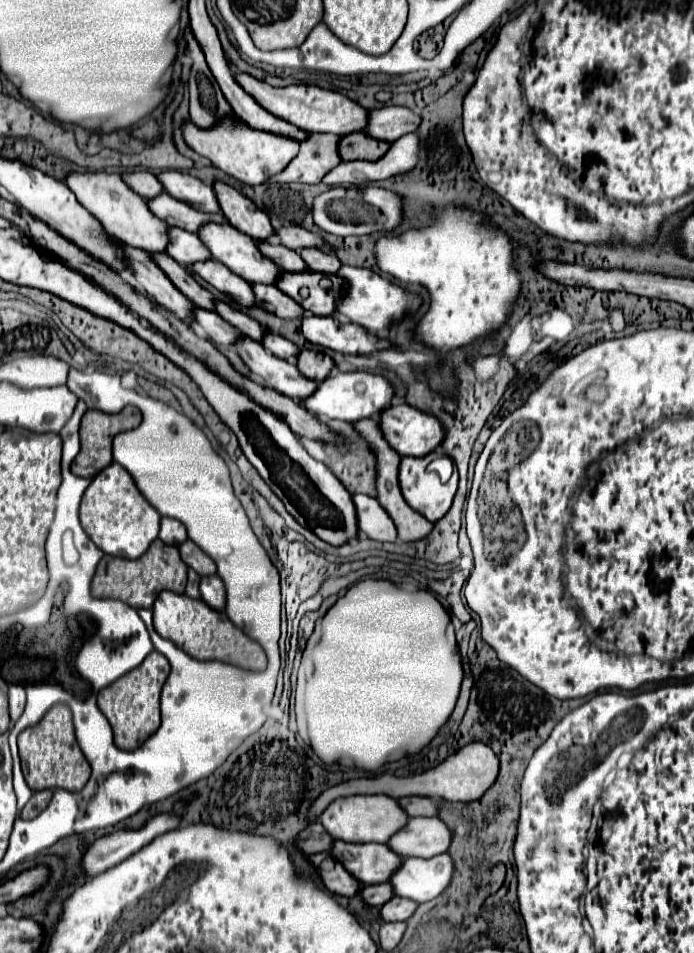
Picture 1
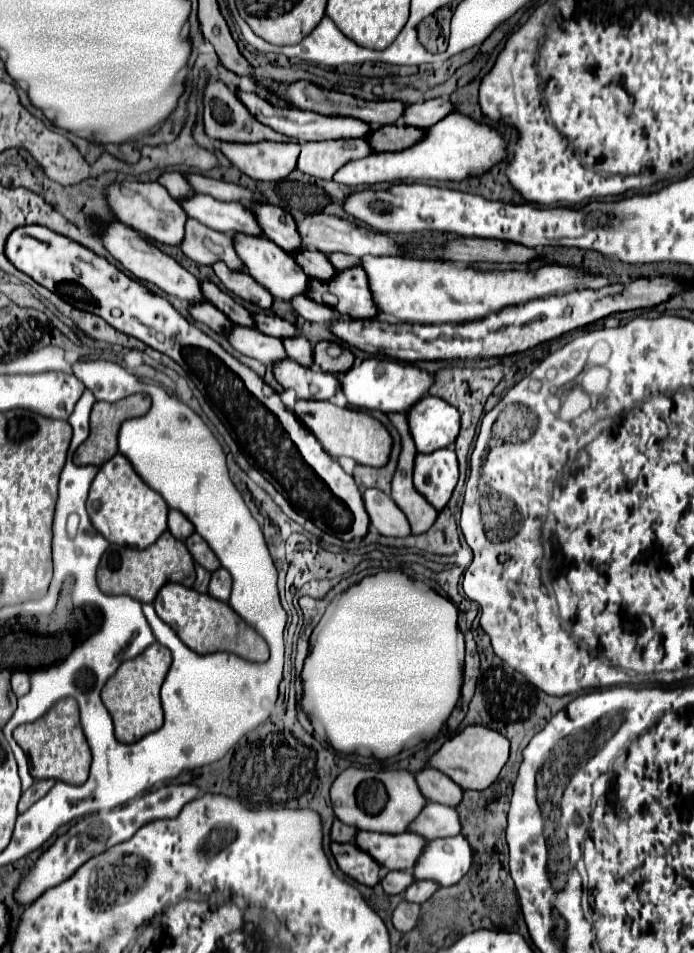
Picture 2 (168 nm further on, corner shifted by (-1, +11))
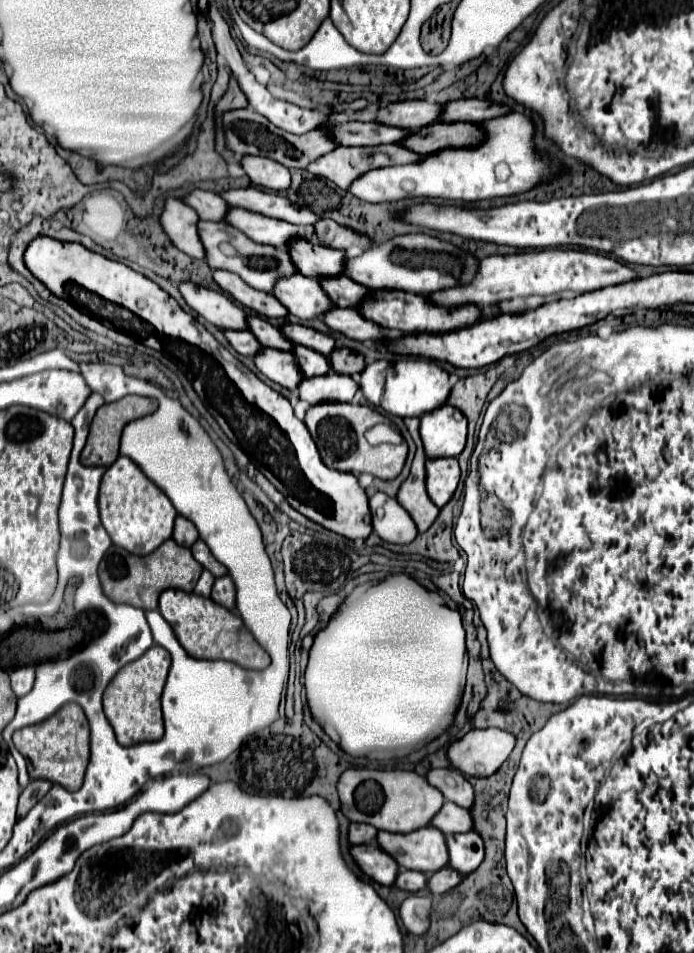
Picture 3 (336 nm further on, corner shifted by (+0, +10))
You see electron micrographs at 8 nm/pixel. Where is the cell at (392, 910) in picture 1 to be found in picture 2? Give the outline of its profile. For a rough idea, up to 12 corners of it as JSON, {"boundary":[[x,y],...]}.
{"boundary":[[414,881],[404,897],[424,903],[440,885],[434,881]]}

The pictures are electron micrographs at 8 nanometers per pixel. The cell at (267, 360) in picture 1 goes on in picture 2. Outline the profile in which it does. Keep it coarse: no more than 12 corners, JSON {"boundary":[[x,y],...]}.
{"boundary":[[278,361],[274,377],[298,399],[328,401],[340,391],[336,375]]}

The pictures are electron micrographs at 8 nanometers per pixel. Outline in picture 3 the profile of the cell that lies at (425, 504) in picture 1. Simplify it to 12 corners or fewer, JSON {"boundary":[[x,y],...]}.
{"boundary":[[457,458],[427,460],[427,492],[443,508],[459,484]]}

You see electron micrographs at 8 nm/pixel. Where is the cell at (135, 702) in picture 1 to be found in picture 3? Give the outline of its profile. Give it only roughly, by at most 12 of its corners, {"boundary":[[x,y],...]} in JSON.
{"boundary":[[151,646],[103,694],[121,746],[163,736],[171,656]]}

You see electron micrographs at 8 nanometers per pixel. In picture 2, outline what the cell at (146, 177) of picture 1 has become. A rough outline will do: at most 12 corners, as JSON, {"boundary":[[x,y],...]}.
{"boundary":[[164,173],[158,183],[176,199],[188,199],[196,191],[180,173]]}

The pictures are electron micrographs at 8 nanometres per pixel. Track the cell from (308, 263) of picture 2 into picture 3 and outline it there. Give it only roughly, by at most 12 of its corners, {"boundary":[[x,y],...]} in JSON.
{"boundary":[[347,274],[319,278],[337,308],[355,308],[367,288]]}

